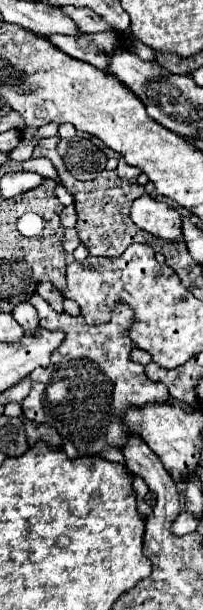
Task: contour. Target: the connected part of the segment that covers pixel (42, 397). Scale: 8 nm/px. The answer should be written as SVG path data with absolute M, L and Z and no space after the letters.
M39 295L29 299L41 319L41 327L43 329L57 329L65 333L63 345L59 345L59 349L55 349L55 353L51 355L51 363L49 367L39 367L35 369L29 377L33 381L33 389L31 393L21 401L23 407L23 417L35 423L43 423L49 425L53 429L57 429L57 433L63 439L73 441L73 445L77 447L79 455L89 455L89 457L97 457L101 453L101 449L105 447L121 447L127 443L131 431L127 431L127 425L123 423L125 413L131 407L143 407L147 403L167 403L169 393L167 387L163 383L155 383L145 375L145 367L131 361L129 353L133 349L131 339L127 337L129 333L129 325L133 321L133 313L131 307L127 303L119 303L113 307L111 313L111 321L103 323L103 325L87 325L85 319L81 315L71 317L65 311L57 313L47 301L43 301Z

